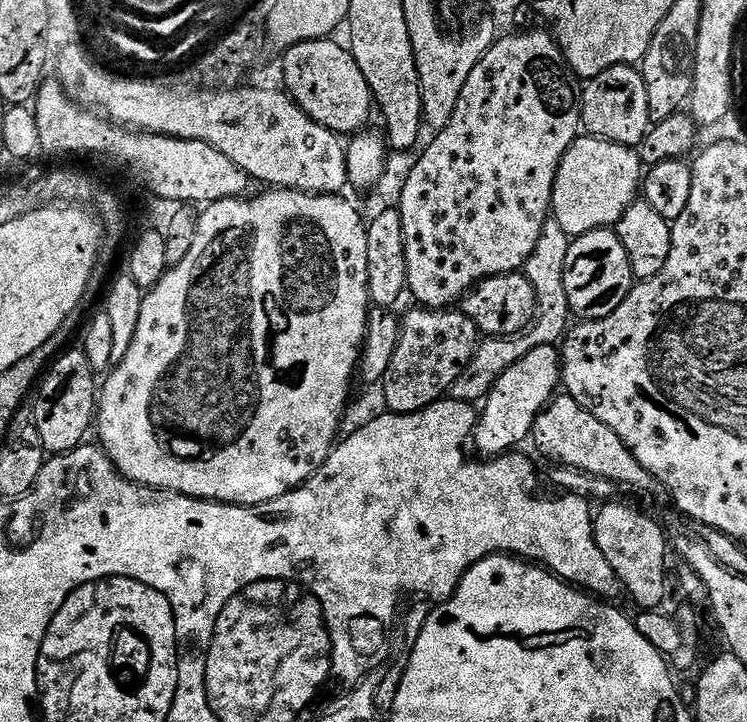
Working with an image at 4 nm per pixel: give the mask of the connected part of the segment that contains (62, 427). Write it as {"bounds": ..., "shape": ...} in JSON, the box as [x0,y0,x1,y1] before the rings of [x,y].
{"bounds":[34,351,98,454],"shape":[[[65,351],[56,357],[38,388],[40,397],[36,400],[34,426],[40,435],[40,444],[48,454],[72,452],[85,443],[87,436],[84,435],[93,431],[98,411],[97,373],[92,371],[84,351],[72,351]]]}

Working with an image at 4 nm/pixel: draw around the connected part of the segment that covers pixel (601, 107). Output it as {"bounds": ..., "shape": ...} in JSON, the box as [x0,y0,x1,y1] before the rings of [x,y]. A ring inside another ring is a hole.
{"bounds":[580,64,653,148],"shape":[[[619,64],[587,81],[582,88],[580,119],[583,131],[589,136],[624,144],[627,148],[640,145],[653,125],[643,71],[631,64]]]}

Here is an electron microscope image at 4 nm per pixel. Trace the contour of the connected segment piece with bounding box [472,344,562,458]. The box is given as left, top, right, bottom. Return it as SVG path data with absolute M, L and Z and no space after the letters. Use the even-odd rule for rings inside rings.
M551 344L535 347L534 350L526 354L526 357L520 358L518 362L510 366L510 369L500 375L498 382L495 383L485 399L486 406L484 410L481 409L477 417L476 428L472 435L472 444L473 446L475 444L477 450L482 454L481 457L495 458L519 447L518 444L531 435L538 414L554 398L561 380L559 349Z

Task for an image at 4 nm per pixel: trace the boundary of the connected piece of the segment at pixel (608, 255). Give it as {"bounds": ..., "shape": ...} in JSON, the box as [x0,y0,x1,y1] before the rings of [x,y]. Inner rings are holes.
{"bounds":[564,228,634,321],"shape":[[[599,228],[577,236],[569,243],[564,267],[564,285],[568,299],[568,311],[577,321],[601,320],[614,314],[618,310],[618,306],[622,306],[622,302],[634,287],[634,277],[630,258],[626,258],[626,246],[622,246],[616,231],[612,228]]]}

